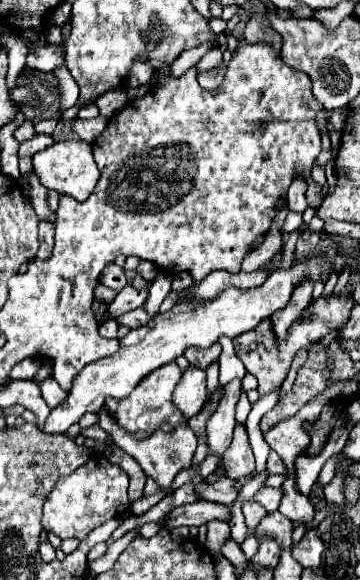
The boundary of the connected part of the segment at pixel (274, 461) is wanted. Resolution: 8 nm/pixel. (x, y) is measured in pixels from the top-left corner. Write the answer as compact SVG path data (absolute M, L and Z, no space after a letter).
M270 451L270 457L268 457L268 465L266 465L266 469L268 469L268 473L272 475L272 473L278 473L278 475L286 475L286 465L284 465L284 461L278 457L278 453L276 451Z

